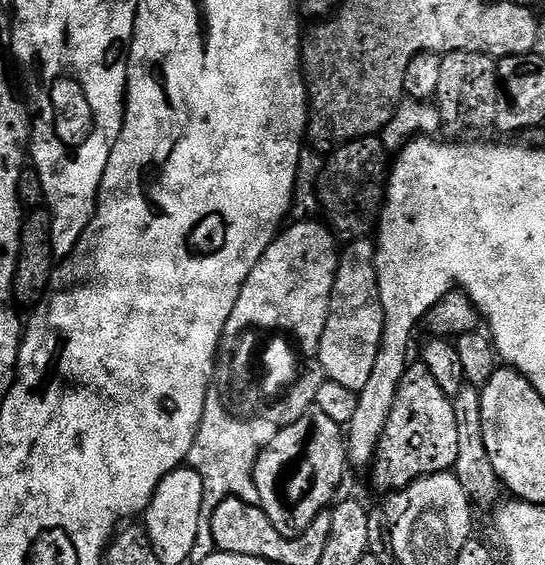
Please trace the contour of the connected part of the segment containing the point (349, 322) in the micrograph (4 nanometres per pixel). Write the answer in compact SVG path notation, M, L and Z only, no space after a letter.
M370 238L351 240L341 249L336 270L336 282L332 286L330 313L320 338L316 359L322 363L327 377L348 390L359 393L368 383L372 366L376 366L376 354L384 334L384 306L380 302L378 285L378 250Z

